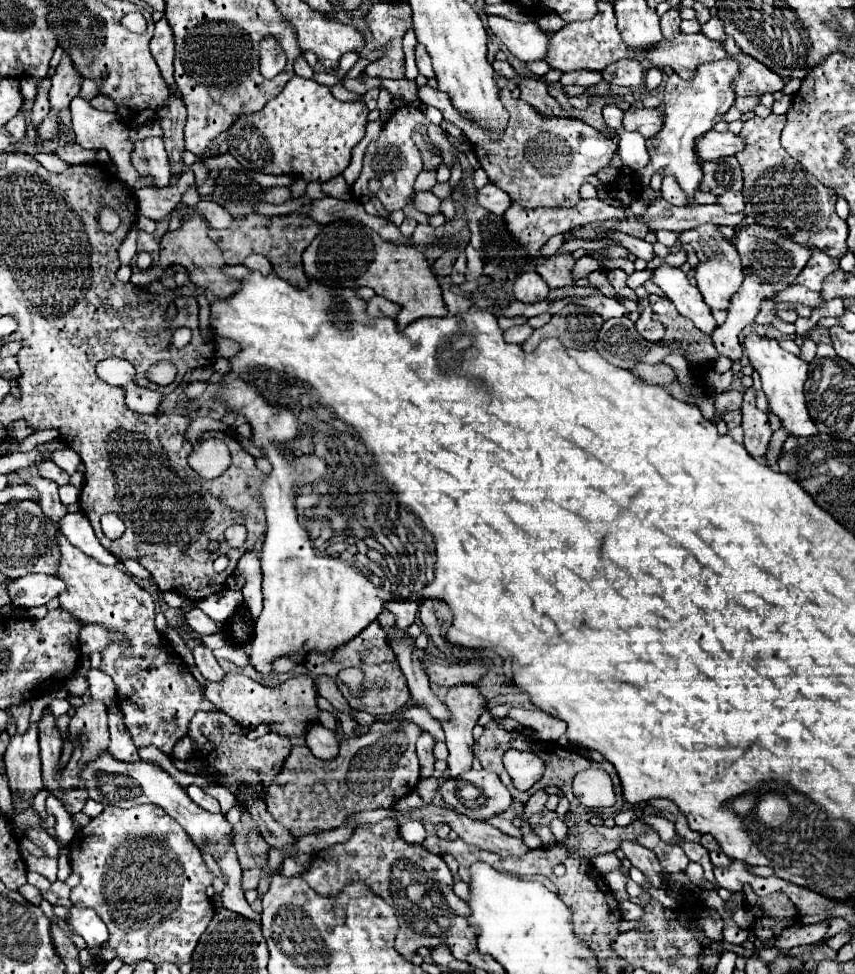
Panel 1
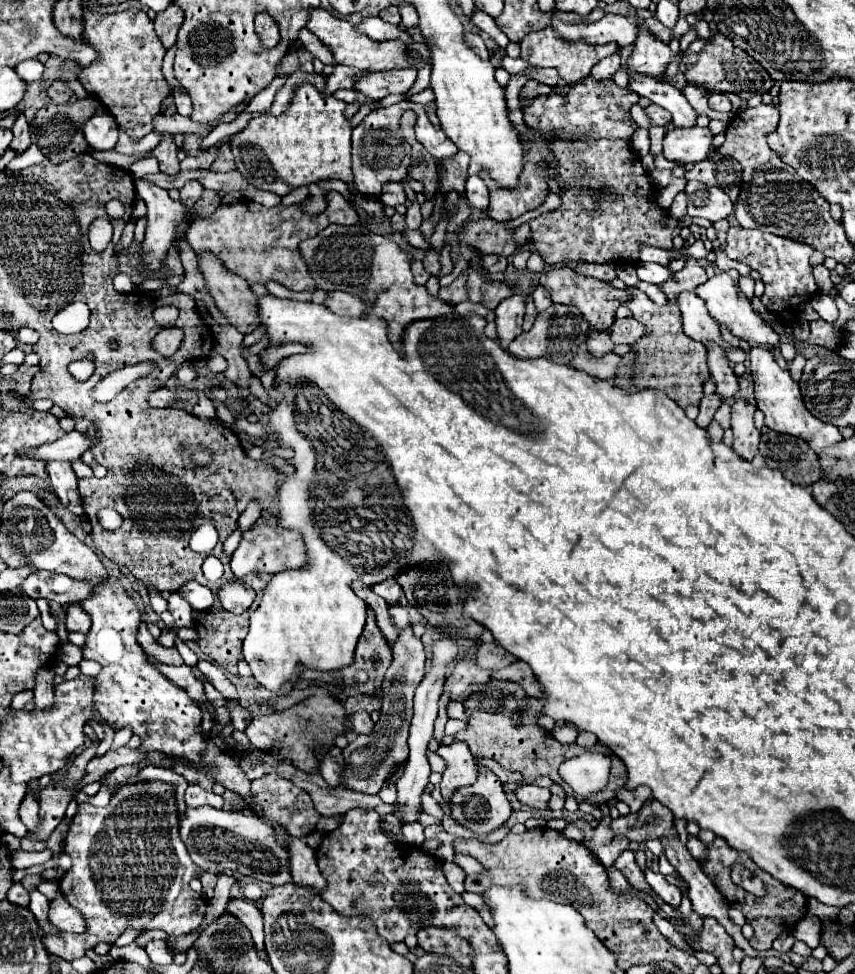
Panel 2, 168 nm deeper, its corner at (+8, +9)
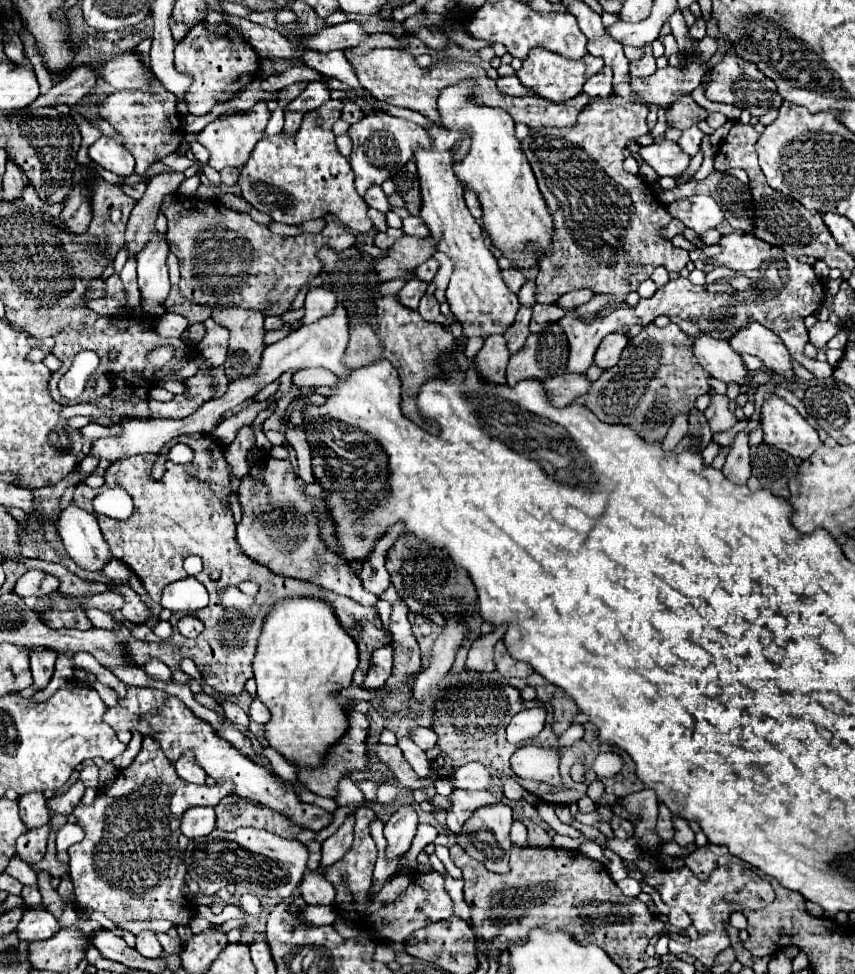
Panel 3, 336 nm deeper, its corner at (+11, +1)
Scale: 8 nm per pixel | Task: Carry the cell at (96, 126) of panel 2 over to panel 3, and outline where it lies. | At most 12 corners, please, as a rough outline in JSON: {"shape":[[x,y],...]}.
{"shape":[[102,136],[88,148],[98,166],[116,176],[134,174],[134,158],[120,142]]}

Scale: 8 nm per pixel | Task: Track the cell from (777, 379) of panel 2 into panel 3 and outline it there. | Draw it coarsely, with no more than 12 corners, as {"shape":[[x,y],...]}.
{"shape":[[780,396],[762,406],[766,444],[802,460],[818,432]]}

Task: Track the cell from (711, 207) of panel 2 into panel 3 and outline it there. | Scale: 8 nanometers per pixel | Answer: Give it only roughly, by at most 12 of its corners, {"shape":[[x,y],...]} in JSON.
{"shape":[[710,196],[678,198],[666,212],[694,232],[722,222]]}

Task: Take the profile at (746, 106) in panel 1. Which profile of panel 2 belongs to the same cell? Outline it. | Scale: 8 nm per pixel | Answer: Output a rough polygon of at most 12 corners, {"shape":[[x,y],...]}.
{"shape":[[725,92],[709,94],[709,108],[717,112],[729,112],[729,102]]}

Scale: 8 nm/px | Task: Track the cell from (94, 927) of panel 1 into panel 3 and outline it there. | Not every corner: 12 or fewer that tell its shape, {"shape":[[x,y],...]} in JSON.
{"shape":[[26,910],[20,940],[48,940],[60,930],[46,910]]}

